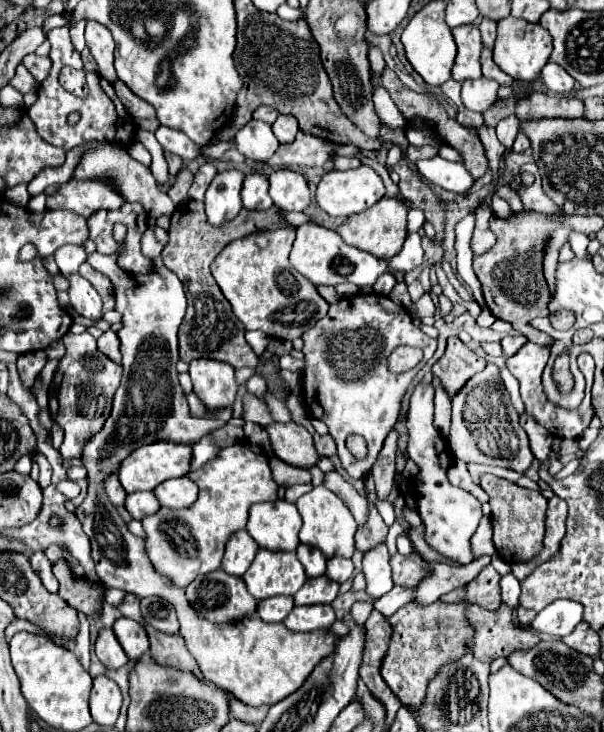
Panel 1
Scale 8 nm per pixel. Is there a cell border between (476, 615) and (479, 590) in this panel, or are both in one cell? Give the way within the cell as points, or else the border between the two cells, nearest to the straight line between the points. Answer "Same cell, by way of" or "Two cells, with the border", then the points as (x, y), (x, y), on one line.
Two cells, with the border (466, 587), (466, 600), (470, 601), (471, 603), (478, 603), (479, 605), (482, 605), (485, 609), (488, 610), (498, 609), (502, 603)

